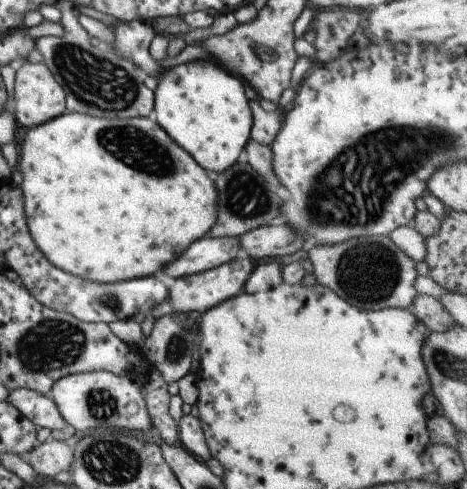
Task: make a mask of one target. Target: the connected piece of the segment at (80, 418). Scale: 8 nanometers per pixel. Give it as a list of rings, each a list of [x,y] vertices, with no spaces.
[[[96,370],[91,372],[70,374],[57,379],[48,390],[47,396],[54,402],[60,415],[66,424],[72,425],[75,431],[84,433],[94,433],[96,431],[109,431],[111,429],[125,429],[127,433],[134,430],[134,433],[142,436],[153,428],[151,419],[147,412],[145,402],[145,391],[143,385],[146,384],[146,377],[135,379],[135,375],[121,373],[120,375],[109,371]]]

